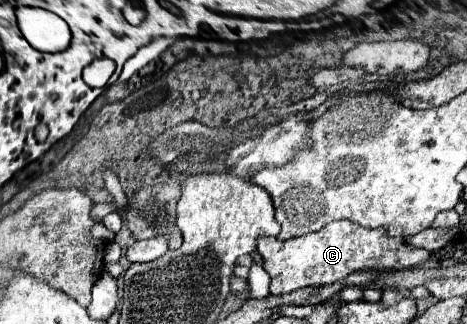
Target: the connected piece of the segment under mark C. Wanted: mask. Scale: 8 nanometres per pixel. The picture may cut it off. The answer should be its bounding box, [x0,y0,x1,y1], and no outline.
[257,220,429,296]

